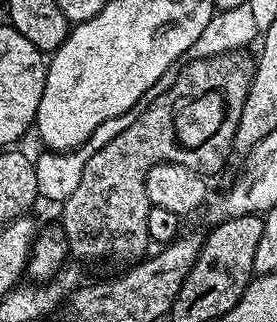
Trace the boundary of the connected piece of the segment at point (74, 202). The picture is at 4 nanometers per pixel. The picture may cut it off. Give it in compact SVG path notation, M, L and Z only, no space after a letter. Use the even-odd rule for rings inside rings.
M230 51L225 55L187 62L176 83L163 96L149 105L124 133L108 141L104 149L88 158L80 185L60 207L60 230L66 235L66 245L73 258L75 255L78 259L119 259L122 265L137 263L152 247L148 237L148 213L151 209L146 192L148 169L157 163L175 163L188 165L188 169L198 171L203 177L211 177L225 165L226 158L231 158L234 134L252 78L252 59L244 54Z

